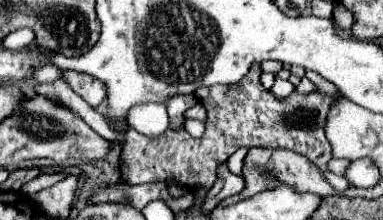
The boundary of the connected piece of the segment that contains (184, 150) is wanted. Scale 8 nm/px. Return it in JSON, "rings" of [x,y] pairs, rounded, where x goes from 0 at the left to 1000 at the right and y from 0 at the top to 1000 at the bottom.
{"rings":[[[663,286],[648,318],[648,336],[632,355],[632,373],[621,373],[616,391],[548,391],[507,418],[543,509],[543,564],[527,627],[501,627],[480,591],[433,591],[423,627],[384,627],[355,582],[334,568],[313,591],[303,564],[292,564],[292,545],[282,545],[272,518],[245,500],[209,436],[198,436],[162,364],[94,382],[89,409],[94,427],[141,436],[172,464],[172,482],[188,509],[209,518],[272,627],[313,636],[319,645],[313,764],[324,773],[324,818],[334,836],[444,818],[444,827],[480,836],[496,864],[517,845],[554,855],[554,836],[564,827],[564,764],[585,745],[621,673],[684,664],[684,673],[747,673],[799,709],[841,773],[841,791],[877,855],[877,873],[898,873],[909,855],[909,827],[877,791],[862,791],[851,764],[856,727],[867,718],[867,682],[846,618],[846,555],[872,445],[836,418],[809,418],[809,427],[762,418],[752,445],[721,445],[705,409],[684,400],[681,336],[679,291]]]}

